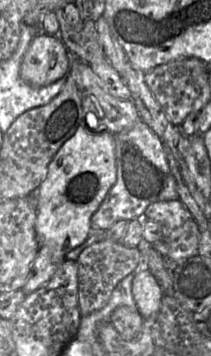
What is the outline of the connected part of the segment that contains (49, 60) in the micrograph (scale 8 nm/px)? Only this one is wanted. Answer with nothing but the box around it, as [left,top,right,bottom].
[20,34,71,87]

